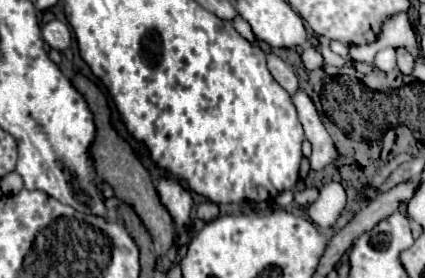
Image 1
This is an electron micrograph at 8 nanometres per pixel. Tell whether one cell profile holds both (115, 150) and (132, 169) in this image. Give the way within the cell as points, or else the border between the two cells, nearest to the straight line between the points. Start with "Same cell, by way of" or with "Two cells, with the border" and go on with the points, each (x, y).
Same cell, by way of (126, 158)

